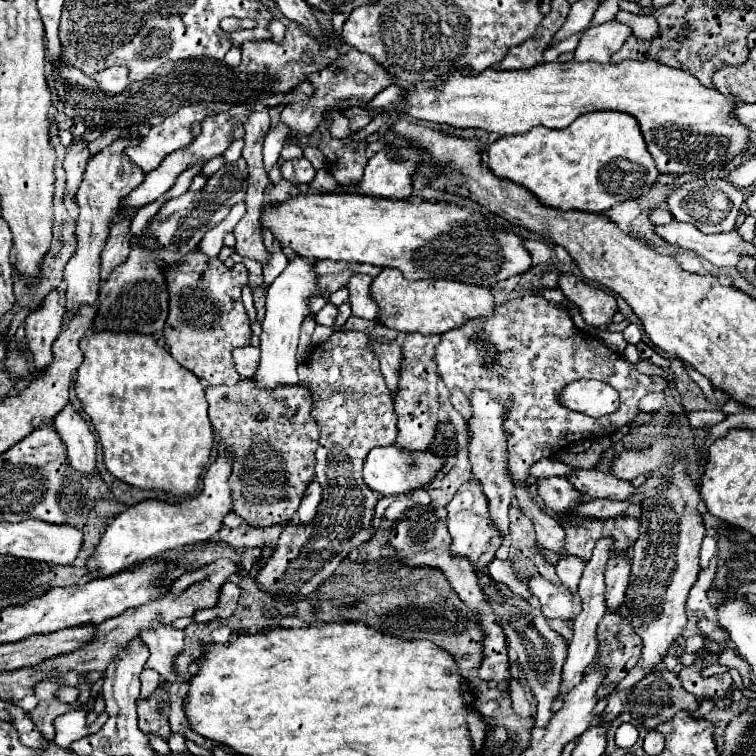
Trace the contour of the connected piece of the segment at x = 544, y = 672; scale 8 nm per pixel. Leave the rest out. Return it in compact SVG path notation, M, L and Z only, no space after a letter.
M491 582L485 586L485 594L493 604L501 604L503 606L503 620L501 626L505 630L507 636L507 644L509 648L513 648L517 652L517 662L521 666L525 684L531 688L535 700L537 700L537 714L535 714L535 726L545 726L547 718L551 718L551 706L553 700L559 694L559 684L561 684L561 670L567 658L567 646L569 642L555 632L549 624L547 618L543 616L543 612L537 606L531 606L525 598L521 596L501 596L501 592L497 592L497 586Z

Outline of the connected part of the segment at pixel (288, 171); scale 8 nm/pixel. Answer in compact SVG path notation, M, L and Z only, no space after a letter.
M295 158L295 160L283 162L281 174L285 180L299 186L299 184L309 184L315 178L315 168L307 158Z

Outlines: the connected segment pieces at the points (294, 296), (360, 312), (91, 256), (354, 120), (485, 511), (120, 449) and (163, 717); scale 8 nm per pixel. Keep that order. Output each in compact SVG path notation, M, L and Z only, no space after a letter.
M295 256L289 260L287 268L275 278L275 282L267 290L267 314L263 320L261 334L261 364L255 372L255 380L259 386L279 386L279 384L297 384L297 342L299 342L299 326L311 314L309 300L319 294L319 282L315 272L315 262Z
M355 274L349 280L349 304L353 308L353 314L359 318L367 320L377 320L379 318L379 306L371 298L371 282L373 278L367 274Z
M117 138L115 142L111 142L107 148L103 148L99 154L91 156L87 170L83 174L83 182L77 190L77 206L79 206L79 218L77 218L77 250L73 254L73 258L67 262L65 266L65 284L67 284L67 316L75 316L79 306L83 304L95 304L97 296L99 296L99 254L105 246L107 234L109 234L109 218L111 214L115 214L115 206L119 204L119 198L123 198L123 194L129 194L135 186L139 186L139 182L143 182L145 172L135 166L135 162L131 162L131 158L127 158L125 148L135 144L137 140L129 140L129 138Z
M359 106L359 108L349 108L349 110L347 110L347 116L349 116L349 120L351 120L351 130L353 130L353 132L359 130L359 128L363 128L363 126L367 126L369 120L371 120L367 108L361 108L361 106Z
M475 478L463 482L461 488L457 490L455 498L447 504L447 526L449 526L449 534L453 538L451 552L459 554L459 556L467 556L475 568L487 566L495 558L495 550L503 542L501 532L491 522L489 502L487 502L487 496L483 494L483 484Z
M91 334L81 340L81 350L85 360L77 370L75 392L99 434L107 470L115 478L141 490L193 496L197 492L199 476L209 462L215 438L207 416L207 400L201 380L173 360L173 356L161 348L153 336Z
M157 686L149 698L137 700L141 732L153 732L163 738L169 736L169 692Z

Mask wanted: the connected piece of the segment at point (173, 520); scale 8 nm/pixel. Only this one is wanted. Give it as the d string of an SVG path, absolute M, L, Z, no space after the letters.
M227 450L225 456L219 456L209 466L201 494L175 504L161 500L145 500L115 516L115 520L101 532L93 556L89 556L87 560L87 574L97 572L97 576L103 578L107 576L107 572L127 570L129 566L151 560L165 550L205 542L211 536L215 536L221 528L223 516L231 512L231 490L227 486L229 474L231 474L231 454Z

